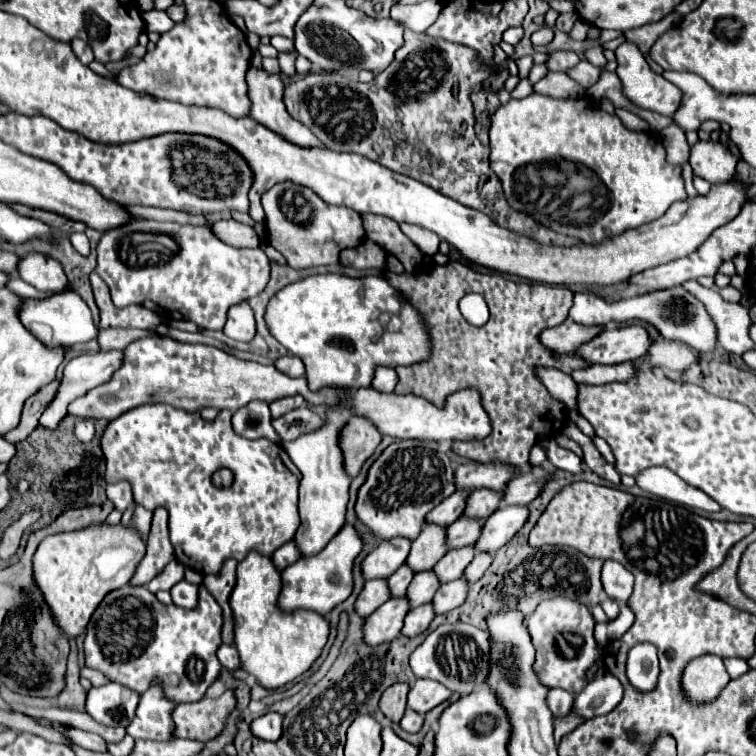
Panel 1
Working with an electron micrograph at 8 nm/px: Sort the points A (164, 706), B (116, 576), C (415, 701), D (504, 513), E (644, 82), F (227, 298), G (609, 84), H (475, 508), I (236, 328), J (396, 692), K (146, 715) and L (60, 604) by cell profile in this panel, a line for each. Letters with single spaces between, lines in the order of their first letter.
A K
B L
C
D
E
F
G
H
I
J

